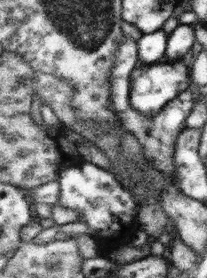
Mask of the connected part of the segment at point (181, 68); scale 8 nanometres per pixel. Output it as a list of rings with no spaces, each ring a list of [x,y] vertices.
[[[181,61],[143,64],[131,72],[129,78],[129,103],[141,115],[151,117],[169,100],[189,89],[190,68]]]

